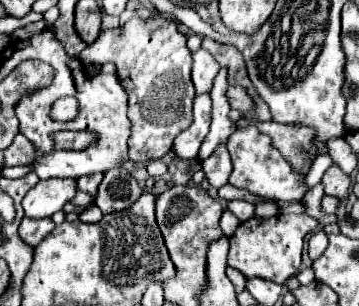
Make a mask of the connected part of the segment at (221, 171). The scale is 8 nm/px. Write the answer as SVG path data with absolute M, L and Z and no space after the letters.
M218 145L214 155L210 155L208 159L202 161L202 169L212 187L216 187L216 189L224 187L228 183L230 171L232 171L232 163L230 163L230 155L226 151L226 145Z

